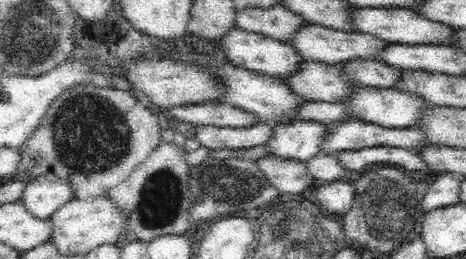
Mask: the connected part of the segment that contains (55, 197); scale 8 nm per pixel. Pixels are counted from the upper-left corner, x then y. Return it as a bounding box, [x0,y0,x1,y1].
[23,173,75,220]

